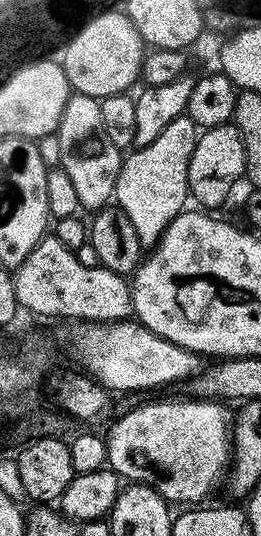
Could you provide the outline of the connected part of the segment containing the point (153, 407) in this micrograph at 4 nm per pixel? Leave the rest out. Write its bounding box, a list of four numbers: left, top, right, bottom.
[105,397,231,504]

